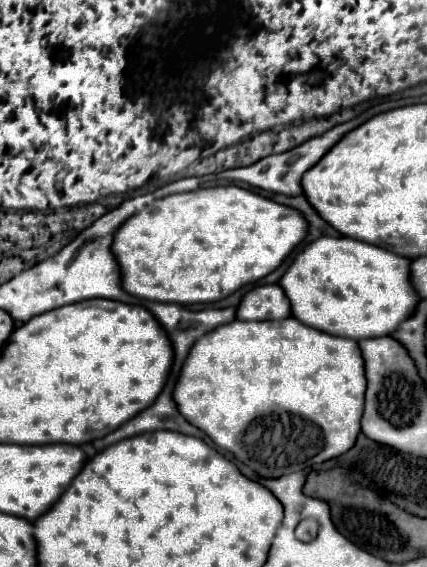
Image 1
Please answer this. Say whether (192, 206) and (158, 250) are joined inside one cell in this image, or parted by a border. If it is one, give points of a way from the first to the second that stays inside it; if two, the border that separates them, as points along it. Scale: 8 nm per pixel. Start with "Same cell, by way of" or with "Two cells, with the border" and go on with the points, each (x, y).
Same cell, by way of (162, 234), (155, 248)

